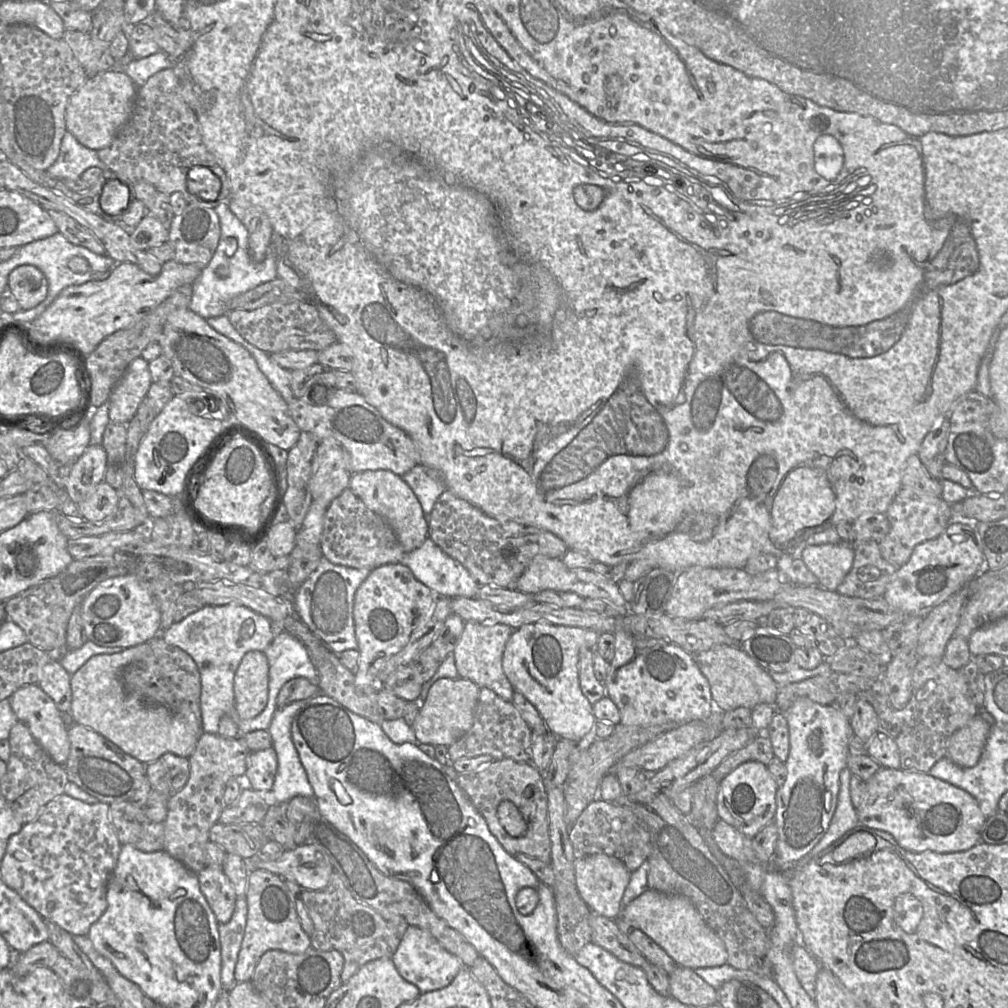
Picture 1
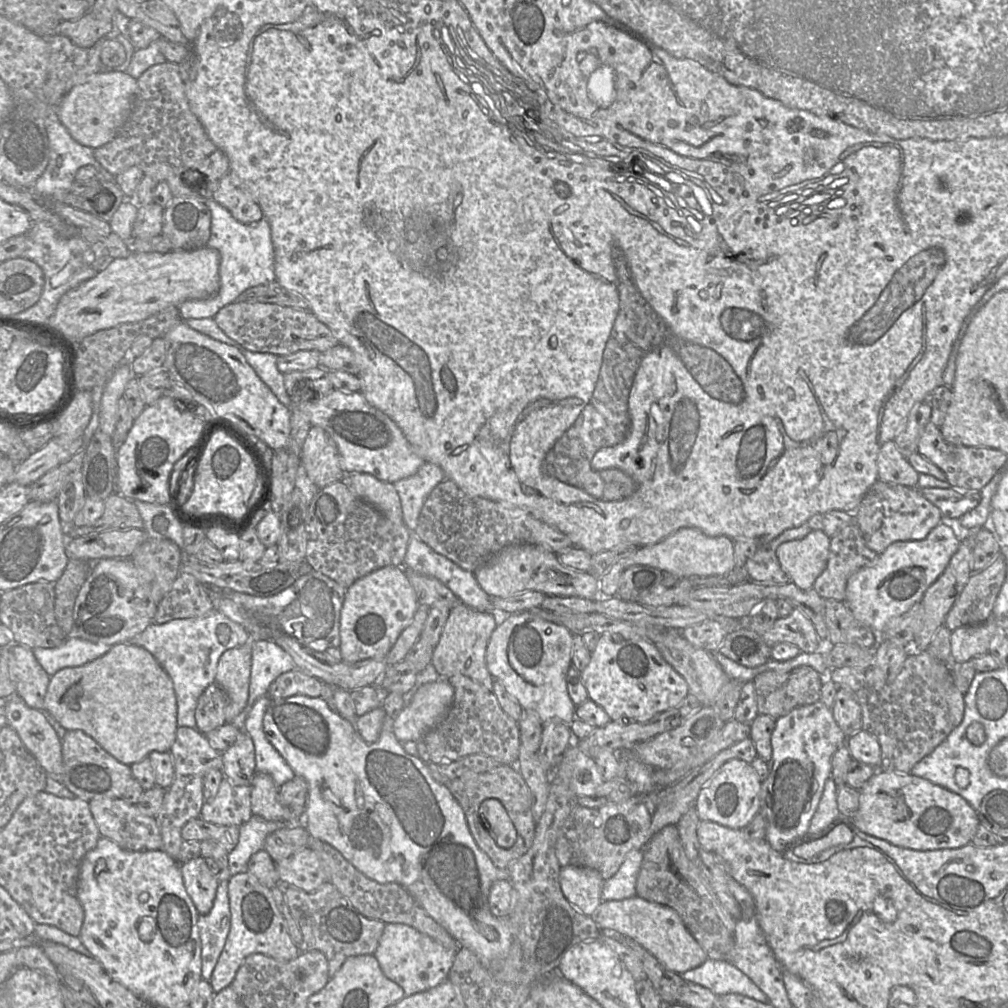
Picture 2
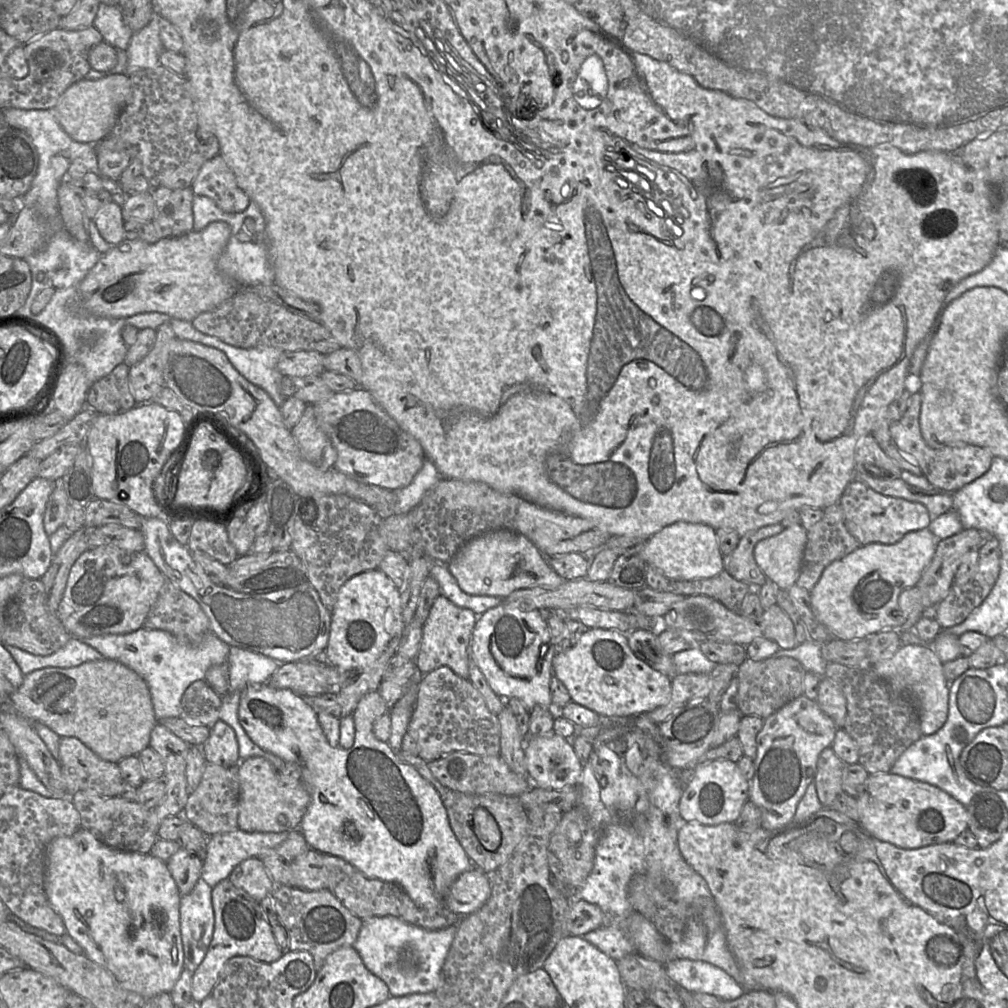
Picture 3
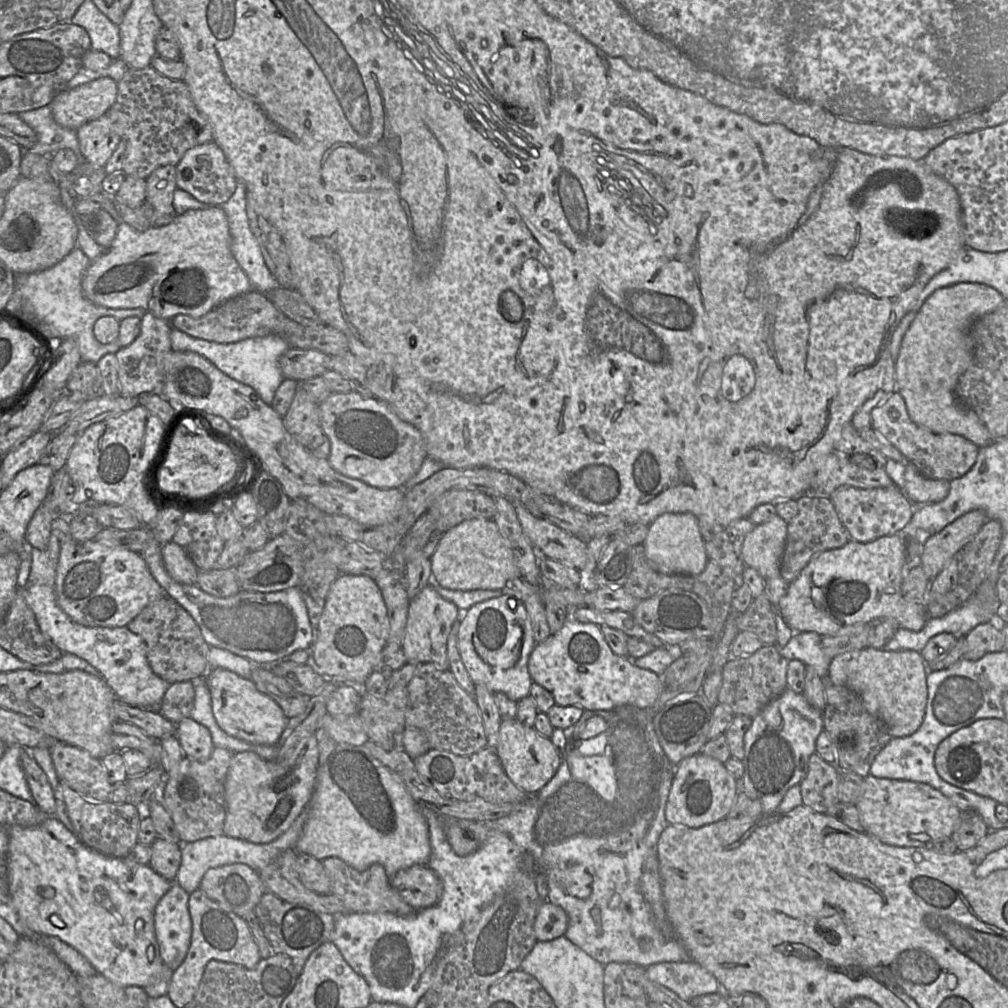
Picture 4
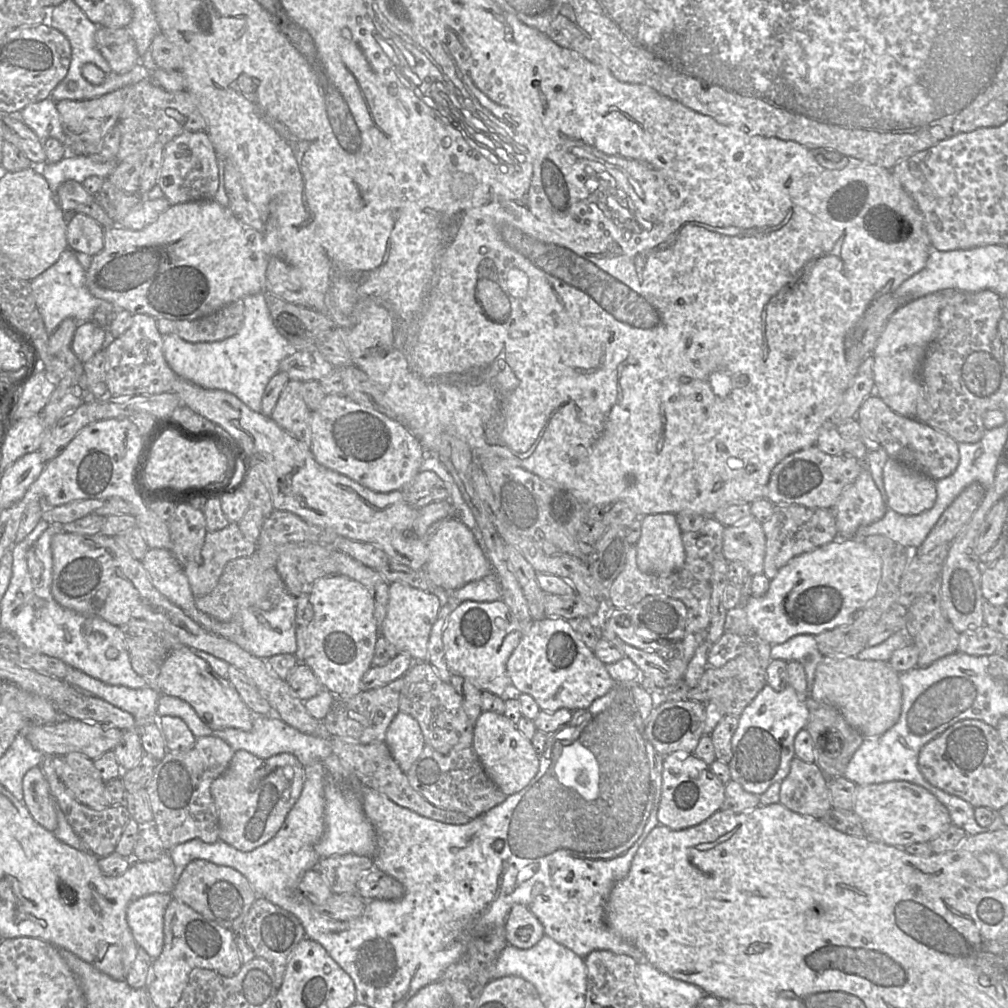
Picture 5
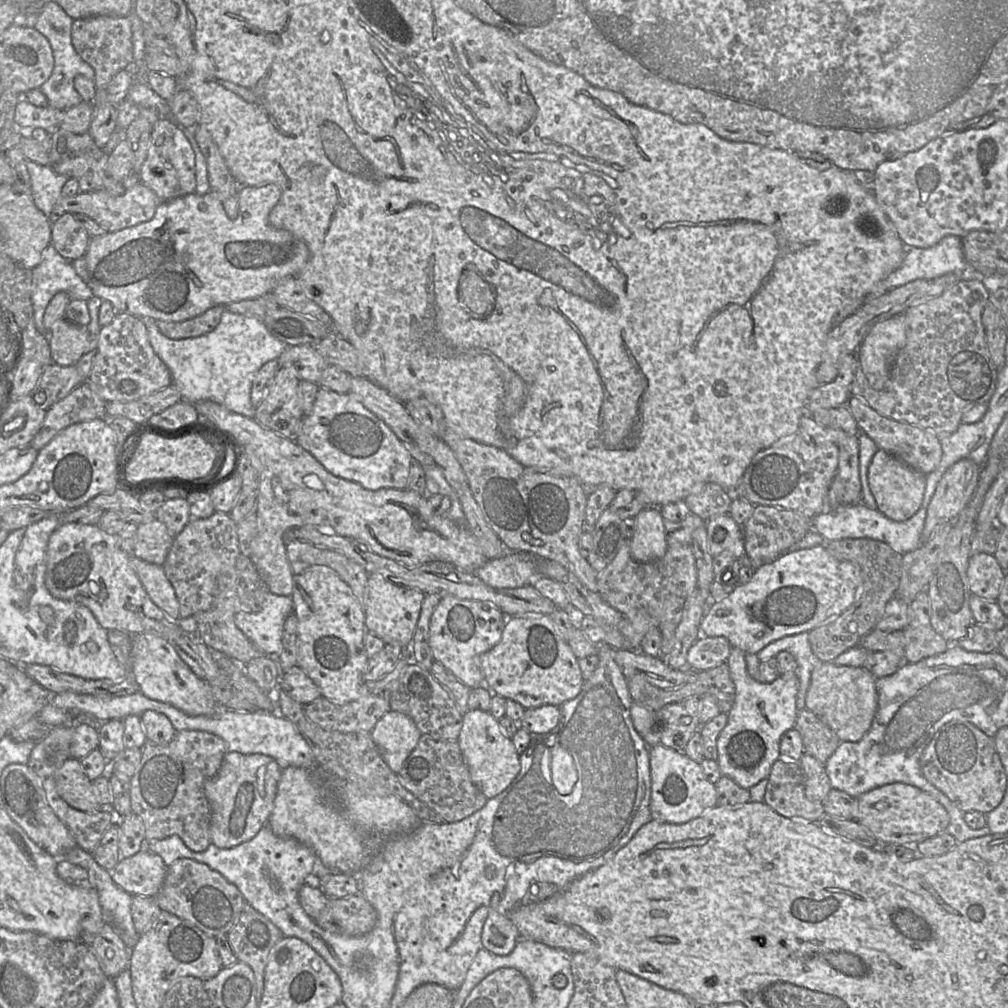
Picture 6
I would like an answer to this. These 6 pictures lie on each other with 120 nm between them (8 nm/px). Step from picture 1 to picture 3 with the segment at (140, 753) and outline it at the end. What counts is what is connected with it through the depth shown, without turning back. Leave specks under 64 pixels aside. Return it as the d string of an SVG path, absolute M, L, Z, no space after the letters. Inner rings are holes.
M105 658L85 662L72 668L47 667L30 672L24 675L22 685L7 700L4 701L9 703L9 706L13 707L14 710L18 711L20 714L26 716L32 721L43 723L60 737L76 737L101 759L115 763L118 763L120 760L129 756L137 756L143 749L149 747L151 731L158 723L147 683L136 672L122 663Z

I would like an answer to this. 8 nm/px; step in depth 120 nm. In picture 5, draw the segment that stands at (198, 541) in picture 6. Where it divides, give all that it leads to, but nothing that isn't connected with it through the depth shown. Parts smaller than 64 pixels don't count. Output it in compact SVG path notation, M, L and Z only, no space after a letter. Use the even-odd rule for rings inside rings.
M229 523L222 530L208 531L201 550L201 562L183 566L194 597L209 594L230 561L250 556L255 551L256 543L244 537L238 523Z

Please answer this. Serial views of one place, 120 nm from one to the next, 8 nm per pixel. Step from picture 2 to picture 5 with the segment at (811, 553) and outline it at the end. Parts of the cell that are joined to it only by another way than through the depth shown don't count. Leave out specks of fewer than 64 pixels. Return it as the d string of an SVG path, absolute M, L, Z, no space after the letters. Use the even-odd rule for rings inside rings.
M742 520L726 526L721 553L728 562L742 564L753 576L763 574L766 539L762 522Z

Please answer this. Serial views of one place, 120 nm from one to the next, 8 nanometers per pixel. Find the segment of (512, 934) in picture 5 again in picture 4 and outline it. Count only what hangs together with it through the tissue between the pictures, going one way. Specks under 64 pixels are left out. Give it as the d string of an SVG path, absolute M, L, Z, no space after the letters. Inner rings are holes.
M543 902L534 921L537 942L545 942L564 936L568 926L568 916L563 908Z

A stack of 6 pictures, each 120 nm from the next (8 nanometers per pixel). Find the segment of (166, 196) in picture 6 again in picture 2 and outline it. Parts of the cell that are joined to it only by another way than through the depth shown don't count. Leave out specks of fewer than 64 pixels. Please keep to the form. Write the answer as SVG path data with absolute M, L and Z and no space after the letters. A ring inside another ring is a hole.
M230 171L219 181L212 199L225 207L241 223L258 222L264 217L259 204L240 187L239 180Z

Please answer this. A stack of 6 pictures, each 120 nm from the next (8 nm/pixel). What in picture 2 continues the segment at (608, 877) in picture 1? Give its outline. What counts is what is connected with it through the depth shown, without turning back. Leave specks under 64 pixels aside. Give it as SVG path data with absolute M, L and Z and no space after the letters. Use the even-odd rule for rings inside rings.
M583 866L562 867L559 874L561 890L567 900L585 915L592 915L603 902L601 898L605 879L595 869Z

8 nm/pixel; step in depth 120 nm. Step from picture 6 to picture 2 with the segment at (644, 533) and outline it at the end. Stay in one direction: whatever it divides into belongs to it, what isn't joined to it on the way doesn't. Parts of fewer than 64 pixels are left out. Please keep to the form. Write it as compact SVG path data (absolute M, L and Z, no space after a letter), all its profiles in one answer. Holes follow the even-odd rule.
M681 528L652 545L639 547L630 557L619 561L622 567L649 565L676 577L725 576L736 568L733 541L727 536L710 537L696 528Z

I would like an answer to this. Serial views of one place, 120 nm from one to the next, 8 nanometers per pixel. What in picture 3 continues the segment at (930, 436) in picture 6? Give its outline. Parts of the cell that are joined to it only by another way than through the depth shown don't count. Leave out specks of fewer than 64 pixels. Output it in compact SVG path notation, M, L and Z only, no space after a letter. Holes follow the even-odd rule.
M907 393L907 409L900 419L889 423L889 431L893 444L916 459L922 474L936 489L944 492L958 491L990 469L994 456L982 447L965 445L932 448L921 434L919 414L919 394Z

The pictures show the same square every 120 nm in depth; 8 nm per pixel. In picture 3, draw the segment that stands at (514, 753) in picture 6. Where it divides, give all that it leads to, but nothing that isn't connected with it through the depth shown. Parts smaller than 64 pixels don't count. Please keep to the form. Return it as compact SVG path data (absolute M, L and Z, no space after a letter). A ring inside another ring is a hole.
M557 734L529 736L524 744L527 779L530 787L542 789L562 789L577 787L581 782L583 763L577 757L569 739Z

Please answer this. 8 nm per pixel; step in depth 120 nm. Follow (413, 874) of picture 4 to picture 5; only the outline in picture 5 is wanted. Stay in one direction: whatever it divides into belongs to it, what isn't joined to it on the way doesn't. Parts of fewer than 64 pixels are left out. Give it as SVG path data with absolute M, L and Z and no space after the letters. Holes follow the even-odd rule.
M373 869L365 873L357 884L358 896L364 900L400 900L405 893L403 885L392 876Z

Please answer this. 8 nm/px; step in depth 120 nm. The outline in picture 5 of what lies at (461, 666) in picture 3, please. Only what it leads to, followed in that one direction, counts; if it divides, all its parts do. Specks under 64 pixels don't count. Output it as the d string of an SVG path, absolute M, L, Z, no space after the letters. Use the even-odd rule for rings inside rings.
M392 582L389 586L387 614L380 627L380 635L394 645L399 653L426 662L430 632L438 618L440 608L441 602L436 594L405 583Z

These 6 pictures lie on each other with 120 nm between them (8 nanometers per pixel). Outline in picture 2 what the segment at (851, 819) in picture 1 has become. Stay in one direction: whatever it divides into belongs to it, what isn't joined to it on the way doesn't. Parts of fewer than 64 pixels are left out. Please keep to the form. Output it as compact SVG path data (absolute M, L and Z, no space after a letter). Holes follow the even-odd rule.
M829 778L825 783L822 797L804 839L819 838L823 834L823 831L841 818L837 805L837 792L837 785L832 778Z

